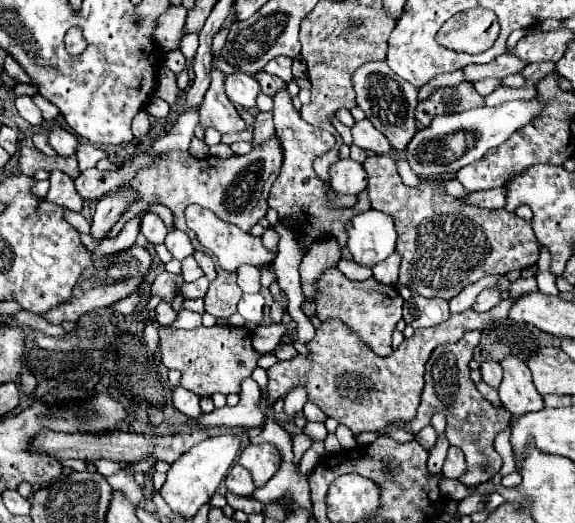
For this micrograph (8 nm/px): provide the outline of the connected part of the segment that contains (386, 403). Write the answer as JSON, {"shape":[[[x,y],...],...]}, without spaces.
{"shape":[[[517,278],[511,284],[509,298],[491,308],[487,314],[479,314],[473,310],[465,310],[461,314],[451,316],[443,324],[435,328],[419,328],[413,338],[403,340],[403,344],[391,356],[373,356],[373,352],[359,344],[359,338],[353,332],[347,332],[347,326],[339,324],[339,320],[327,320],[315,332],[315,338],[307,348],[311,350],[309,358],[293,358],[279,362],[267,370],[269,374],[269,398],[275,402],[279,396],[285,396],[293,386],[305,386],[309,400],[315,402],[325,416],[331,416],[353,430],[353,434],[365,430],[379,430],[391,422],[411,422],[417,414],[419,398],[423,392],[423,374],[425,364],[439,344],[455,342],[469,330],[483,330],[485,326],[501,320],[509,314],[509,308],[515,304],[519,296],[531,294],[539,290],[535,278]]]}

